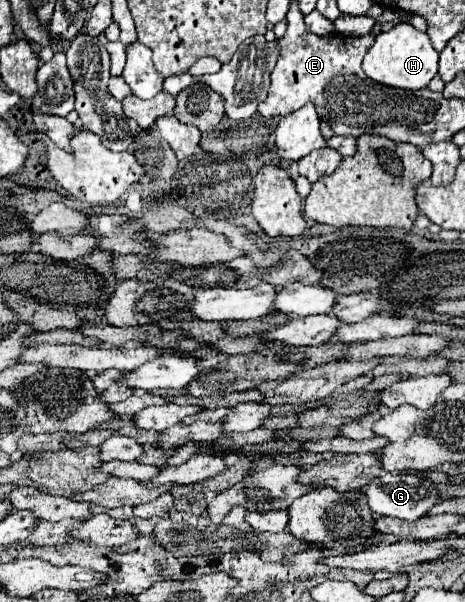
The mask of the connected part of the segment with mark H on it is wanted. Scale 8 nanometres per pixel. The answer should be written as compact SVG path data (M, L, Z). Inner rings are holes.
M399 23L391 31L381 31L377 35L375 45L363 59L363 71L377 83L417 91L427 87L427 83L437 75L437 63L439 53L433 49L429 35L425 31L417 31L411 23Z

